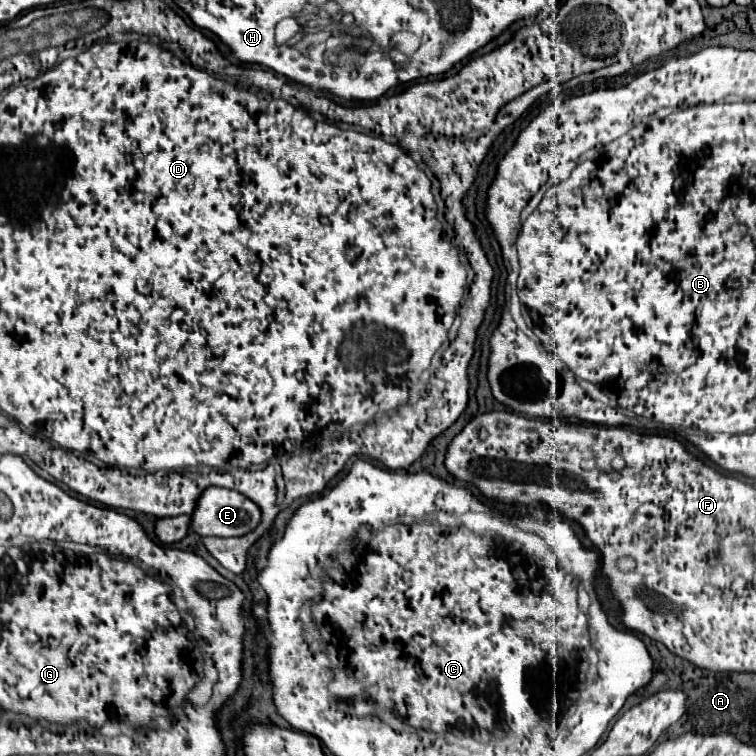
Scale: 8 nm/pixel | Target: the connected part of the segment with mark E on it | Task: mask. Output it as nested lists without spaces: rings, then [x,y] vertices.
[[[209,487],[203,491],[191,519],[191,529],[201,537],[243,537],[261,523],[261,509],[243,493],[223,487]]]

